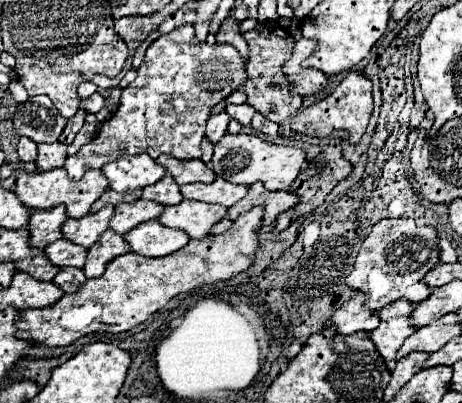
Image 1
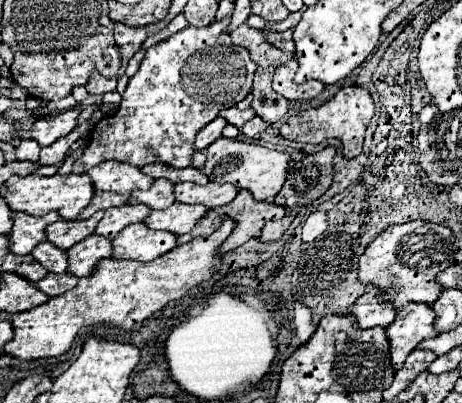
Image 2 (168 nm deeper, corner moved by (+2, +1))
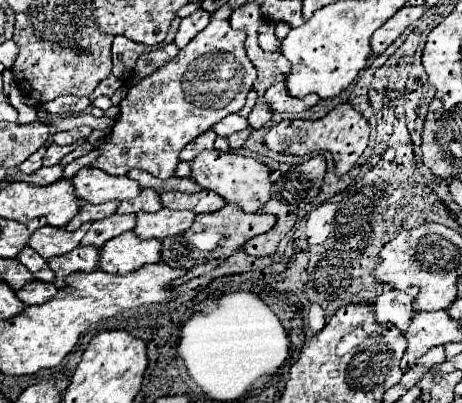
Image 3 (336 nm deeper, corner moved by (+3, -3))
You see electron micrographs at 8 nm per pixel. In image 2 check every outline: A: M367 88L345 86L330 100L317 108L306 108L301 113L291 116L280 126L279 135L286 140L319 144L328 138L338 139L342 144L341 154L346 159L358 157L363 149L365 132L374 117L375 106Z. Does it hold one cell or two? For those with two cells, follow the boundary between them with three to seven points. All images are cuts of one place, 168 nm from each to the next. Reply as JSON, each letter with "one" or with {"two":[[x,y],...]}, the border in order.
{"A":"one"}

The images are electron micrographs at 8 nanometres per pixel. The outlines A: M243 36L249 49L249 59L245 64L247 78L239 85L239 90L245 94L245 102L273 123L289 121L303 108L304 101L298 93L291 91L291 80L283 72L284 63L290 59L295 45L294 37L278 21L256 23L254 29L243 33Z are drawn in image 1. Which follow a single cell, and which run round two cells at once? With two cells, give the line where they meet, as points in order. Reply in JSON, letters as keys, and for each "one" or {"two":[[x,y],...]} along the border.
{"A":"one"}

